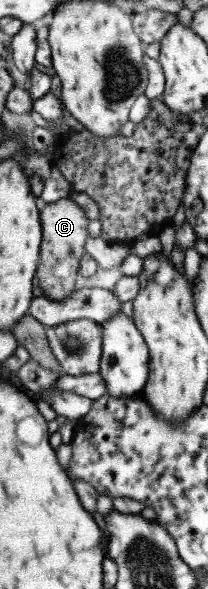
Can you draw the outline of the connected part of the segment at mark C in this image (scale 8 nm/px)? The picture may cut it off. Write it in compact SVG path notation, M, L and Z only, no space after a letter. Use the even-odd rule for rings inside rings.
M64 198L51 204L40 203L39 220L42 239L34 273L38 281L37 287L41 289L41 296L51 301L61 301L75 290L79 260L85 253L84 244L88 237L88 219L73 201Z

